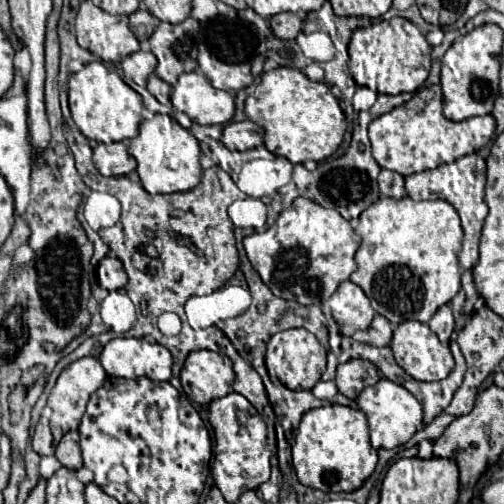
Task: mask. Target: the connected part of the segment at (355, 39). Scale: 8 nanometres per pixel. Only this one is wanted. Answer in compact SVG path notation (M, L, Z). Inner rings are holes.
M391 18L367 28L357 28L349 42L349 72L356 84L367 86L379 94L415 92L427 80L431 68L431 46L421 30L405 20Z

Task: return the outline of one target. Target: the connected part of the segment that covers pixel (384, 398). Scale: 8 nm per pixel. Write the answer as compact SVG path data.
M381 378L375 386L365 388L359 394L357 404L365 412L365 416L367 416L371 446L375 450L403 446L423 426L423 410L421 410L421 404L417 402L417 398L409 390L405 390L401 384L395 384L395 382L387 380L387 378Z

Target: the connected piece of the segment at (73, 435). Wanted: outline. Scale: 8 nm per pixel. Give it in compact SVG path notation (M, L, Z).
M67 432L67 434L61 438L61 442L57 444L55 456L57 456L57 460L59 460L65 468L79 470L79 468L83 466L81 448L79 448L79 434L77 434L77 432Z

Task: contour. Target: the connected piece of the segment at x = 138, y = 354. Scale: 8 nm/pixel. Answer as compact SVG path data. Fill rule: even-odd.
M113 338L103 348L99 362L103 364L103 368L109 376L121 376L121 378L149 376L151 380L169 380L171 378L171 366L173 366L171 352L165 346L151 344L143 338Z

